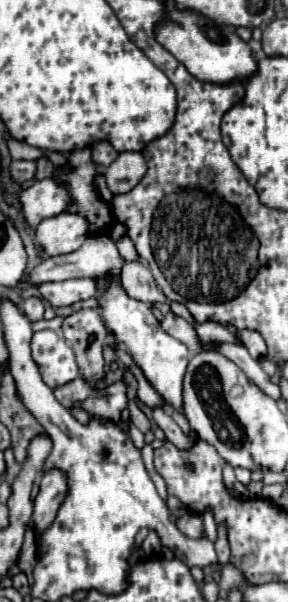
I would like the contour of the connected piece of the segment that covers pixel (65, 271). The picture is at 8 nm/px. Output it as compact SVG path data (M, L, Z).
M90 235L84 245L68 255L60 257L48 257L44 259L30 275L30 283L46 283L46 281L64 281L72 277L92 277L92 279L104 279L104 277L120 277L120 271L124 267L124 259L118 253L114 241L106 235Z

